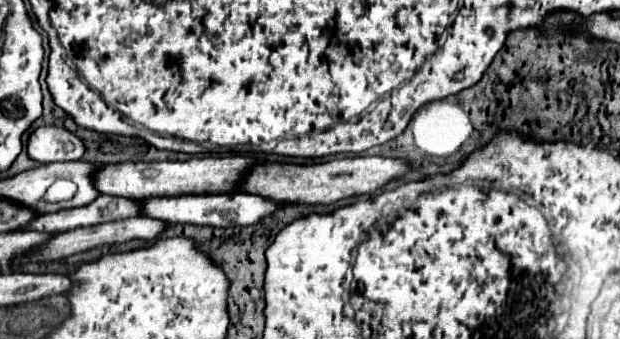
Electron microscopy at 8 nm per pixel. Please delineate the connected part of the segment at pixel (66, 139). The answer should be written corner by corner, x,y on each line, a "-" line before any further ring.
38,127
28,139
28,155
42,165
78,161
84,155
84,143
64,127

